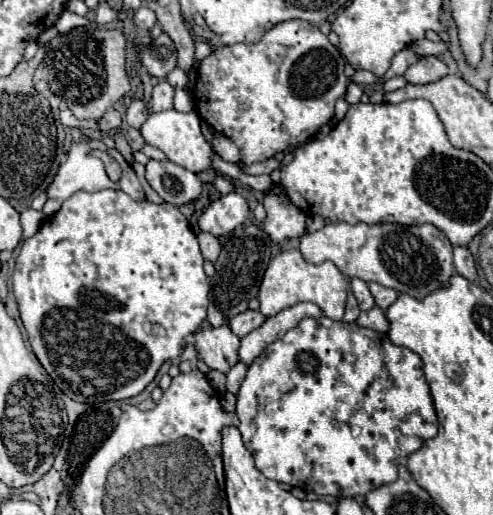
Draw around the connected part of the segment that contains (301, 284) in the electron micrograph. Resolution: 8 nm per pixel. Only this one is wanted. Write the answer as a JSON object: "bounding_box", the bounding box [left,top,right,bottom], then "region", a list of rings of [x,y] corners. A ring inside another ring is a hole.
{"bounding_box":[258,249,348,321],"region":[[[300,249],[282,251],[270,261],[270,265],[268,265],[266,273],[264,273],[262,285],[260,285],[260,293],[258,293],[260,311],[266,317],[272,317],[278,311],[286,309],[286,307],[290,307],[294,303],[312,301],[324,311],[326,317],[336,319],[336,321],[340,321],[344,317],[346,297],[348,297],[348,279],[340,273],[340,269],[336,265],[330,265],[330,263],[322,263],[322,265],[308,263],[300,255]]]}

